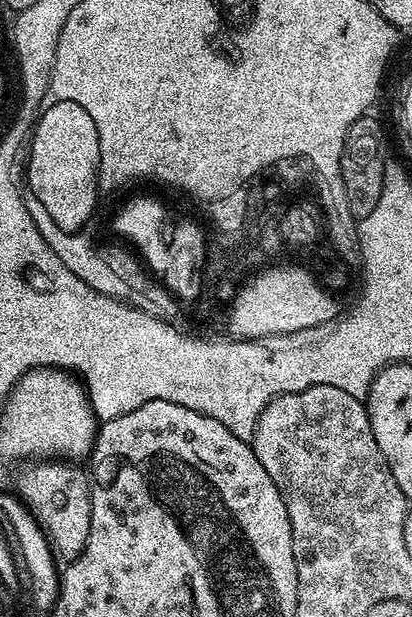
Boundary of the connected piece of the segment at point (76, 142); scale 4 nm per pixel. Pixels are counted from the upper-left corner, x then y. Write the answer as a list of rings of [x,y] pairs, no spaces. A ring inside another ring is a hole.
[[[61,101],[48,104],[37,117],[33,128],[33,139],[30,149],[39,147],[39,161],[41,161],[41,171],[45,175],[45,179],[53,181],[57,187],[57,195],[53,197],[59,205],[57,205],[57,223],[65,229],[73,229],[80,232],[88,223],[91,215],[95,211],[97,203],[99,203],[99,193],[77,193],[77,219],[71,225],[69,221],[65,221],[65,211],[67,207],[61,203],[67,203],[67,189],[83,189],[85,185],[89,185],[89,181],[85,177],[91,175],[91,191],[97,189],[97,173],[96,163],[99,154],[97,144],[96,131],[89,127],[91,115],[83,105],[78,105],[75,101]]]

